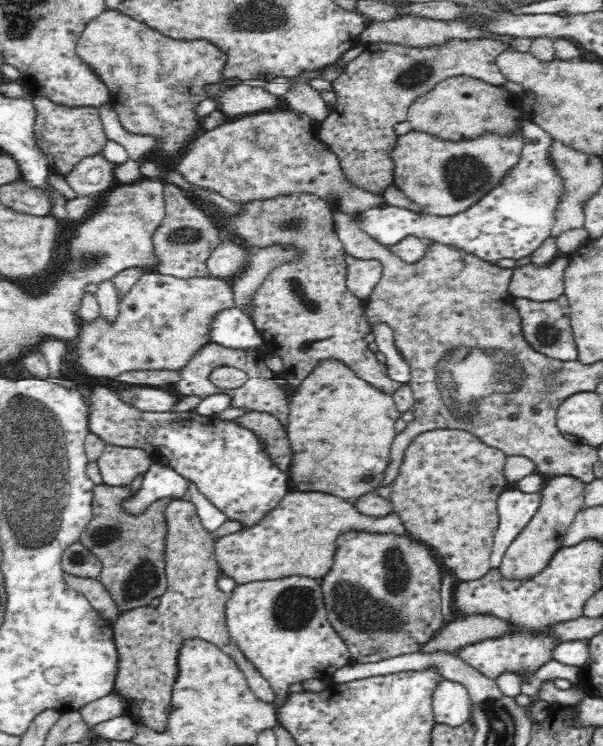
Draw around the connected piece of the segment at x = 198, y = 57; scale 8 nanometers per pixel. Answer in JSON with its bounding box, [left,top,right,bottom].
[76,10,226,158]

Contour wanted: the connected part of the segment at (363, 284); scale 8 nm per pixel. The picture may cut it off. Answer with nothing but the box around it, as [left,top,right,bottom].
[346,254,382,300]

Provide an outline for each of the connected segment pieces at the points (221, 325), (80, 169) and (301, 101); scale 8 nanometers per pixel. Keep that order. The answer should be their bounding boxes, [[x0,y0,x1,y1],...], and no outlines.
[[208,308,266,350],[64,154,118,196],[284,72,330,124]]

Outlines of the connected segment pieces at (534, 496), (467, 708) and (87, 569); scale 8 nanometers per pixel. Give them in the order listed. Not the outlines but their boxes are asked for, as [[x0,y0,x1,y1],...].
[[490,484,540,568],[434,680,472,728],[62,542,104,578]]

